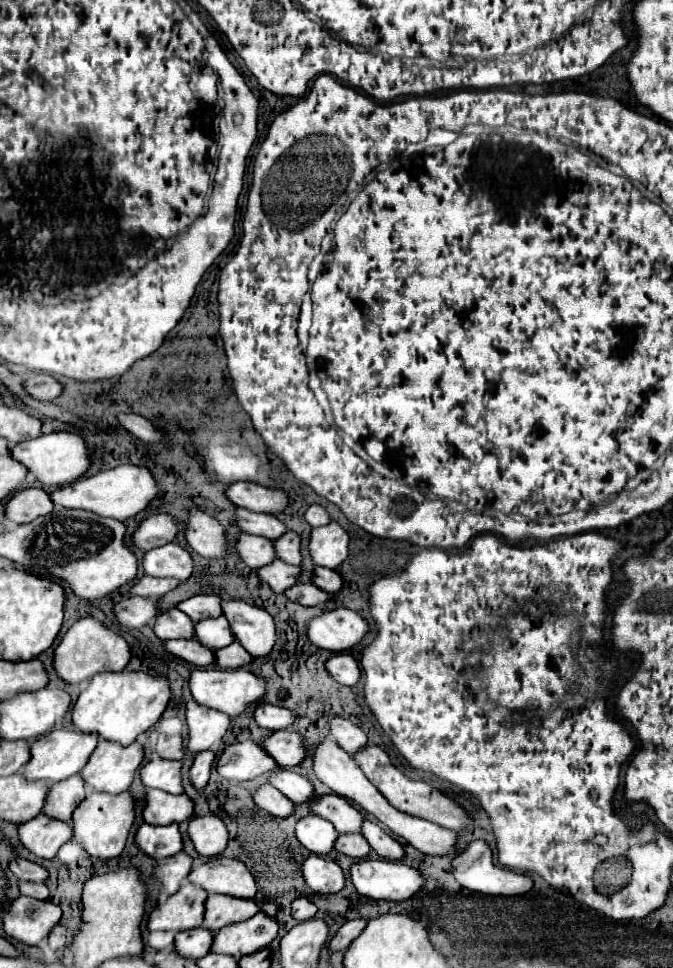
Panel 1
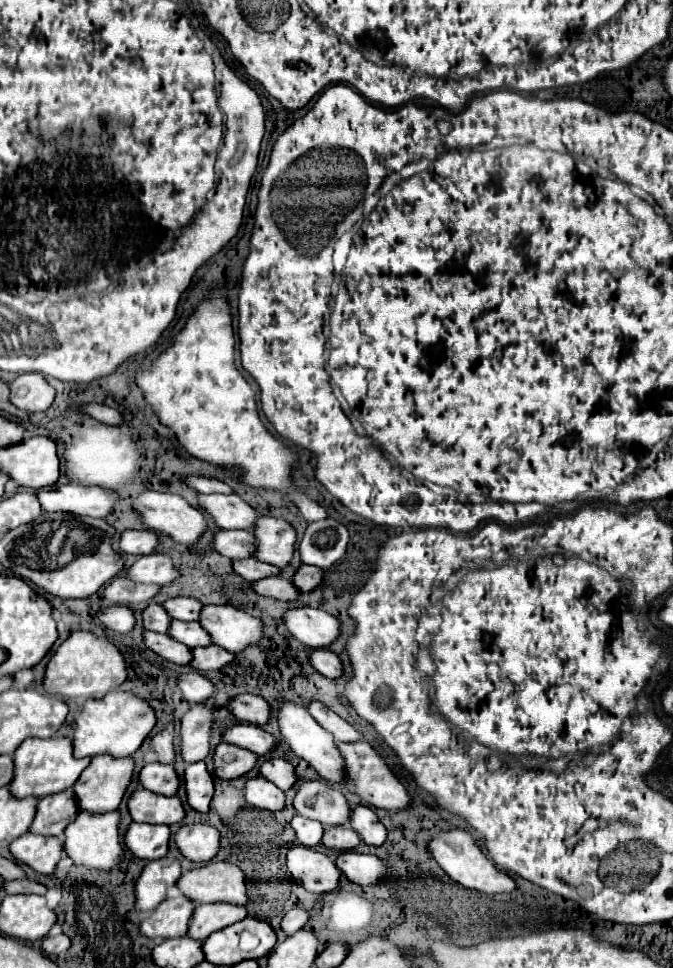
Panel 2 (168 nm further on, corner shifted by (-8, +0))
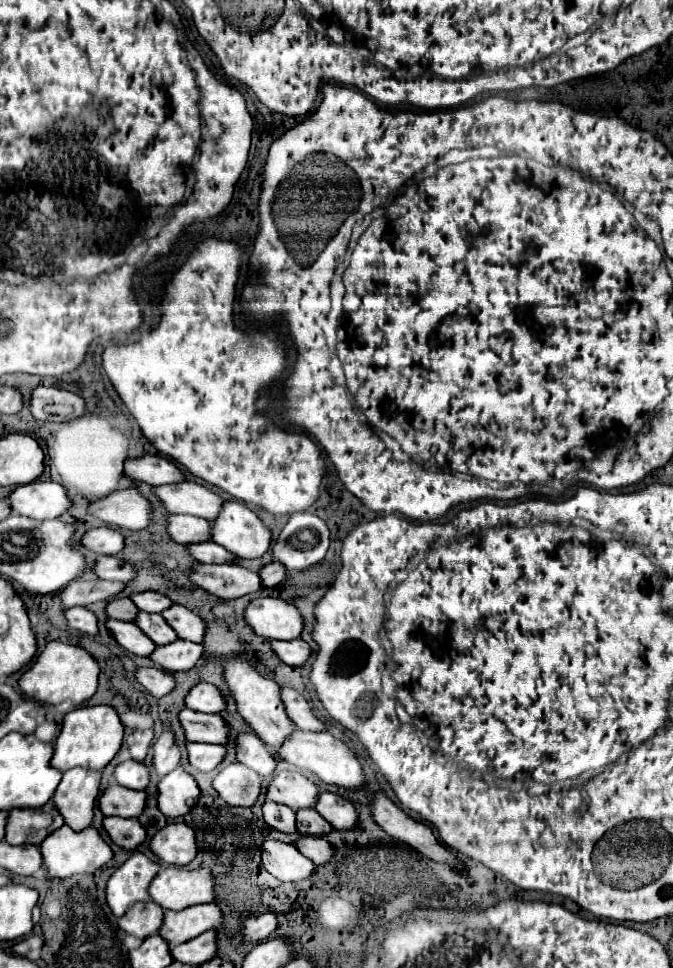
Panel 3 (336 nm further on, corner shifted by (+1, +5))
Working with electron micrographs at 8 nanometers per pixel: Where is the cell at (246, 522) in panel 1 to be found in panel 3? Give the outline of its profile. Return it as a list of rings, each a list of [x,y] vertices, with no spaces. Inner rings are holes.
[[[195,481],[161,485],[161,487],[155,487],[155,493],[165,503],[169,513],[195,515],[207,521],[215,521],[225,505],[225,499],[221,495],[217,495],[215,491]]]

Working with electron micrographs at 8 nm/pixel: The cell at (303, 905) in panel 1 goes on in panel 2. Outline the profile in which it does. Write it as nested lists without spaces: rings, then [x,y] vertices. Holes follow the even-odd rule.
[[[292,908],[292,910],[286,912],[286,916],[282,918],[280,928],[282,928],[288,936],[292,936],[294,932],[298,932],[298,930],[308,922],[308,918],[310,918],[310,914],[308,914],[306,910],[302,910],[302,908]]]

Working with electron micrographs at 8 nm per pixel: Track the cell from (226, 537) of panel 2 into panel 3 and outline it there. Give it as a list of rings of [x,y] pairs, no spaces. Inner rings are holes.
[[[171,515],[167,531],[173,541],[189,545],[189,543],[205,543],[213,535],[213,525],[201,517],[193,515]]]

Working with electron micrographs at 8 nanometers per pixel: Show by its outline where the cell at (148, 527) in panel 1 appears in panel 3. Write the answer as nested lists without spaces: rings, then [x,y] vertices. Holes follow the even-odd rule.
[[[97,527],[83,535],[81,543],[101,555],[117,555],[125,547],[125,537],[113,527]]]

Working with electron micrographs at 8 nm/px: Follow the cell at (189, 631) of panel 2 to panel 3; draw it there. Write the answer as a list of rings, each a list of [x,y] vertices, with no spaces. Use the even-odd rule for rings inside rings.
[[[143,613],[137,619],[137,625],[145,631],[145,635],[149,635],[149,639],[153,639],[153,643],[157,645],[167,645],[177,641],[177,631],[159,615],[159,613]]]

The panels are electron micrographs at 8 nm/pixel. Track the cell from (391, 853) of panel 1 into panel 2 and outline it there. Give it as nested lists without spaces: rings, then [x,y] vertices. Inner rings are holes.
[[[362,804],[352,806],[348,824],[358,832],[364,844],[380,846],[386,842],[386,834],[388,834],[386,828],[382,826],[382,822],[378,822],[378,816],[368,806],[362,806]]]

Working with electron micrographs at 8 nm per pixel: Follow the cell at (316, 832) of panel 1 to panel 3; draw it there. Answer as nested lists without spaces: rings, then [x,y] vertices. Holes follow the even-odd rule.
[[[267,801],[263,805],[263,817],[265,817],[265,823],[281,833],[297,833],[297,827],[295,827],[295,811],[285,807],[285,805],[279,805],[279,803],[273,803],[273,801]]]

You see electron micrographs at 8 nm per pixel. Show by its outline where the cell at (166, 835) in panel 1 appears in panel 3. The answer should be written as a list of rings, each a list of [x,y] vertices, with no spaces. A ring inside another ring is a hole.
[[[105,817],[103,827],[109,833],[111,841],[127,851],[135,851],[145,843],[147,833],[137,819],[121,819],[121,817]]]

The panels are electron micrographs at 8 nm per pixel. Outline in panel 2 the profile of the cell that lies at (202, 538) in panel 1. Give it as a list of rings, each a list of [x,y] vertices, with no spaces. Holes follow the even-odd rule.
[[[142,492],[136,496],[132,508],[140,514],[140,522],[146,530],[170,536],[172,540],[192,546],[200,540],[202,532],[206,530],[206,516],[198,508],[192,508],[184,498],[174,494],[162,494],[162,492]]]

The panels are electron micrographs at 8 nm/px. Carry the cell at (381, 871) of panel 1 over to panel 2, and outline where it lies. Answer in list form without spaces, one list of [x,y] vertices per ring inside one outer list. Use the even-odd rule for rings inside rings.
[[[342,852],[334,862],[350,882],[356,882],[360,886],[376,884],[376,880],[386,874],[386,864],[372,854]]]

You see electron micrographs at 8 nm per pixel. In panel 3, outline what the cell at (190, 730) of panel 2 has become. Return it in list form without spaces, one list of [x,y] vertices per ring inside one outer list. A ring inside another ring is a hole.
[[[163,731],[163,735],[155,741],[153,751],[155,751],[153,763],[155,763],[155,769],[157,769],[159,777],[165,777],[181,761],[181,751],[179,751],[179,745],[177,745],[177,739],[175,739],[173,731]]]

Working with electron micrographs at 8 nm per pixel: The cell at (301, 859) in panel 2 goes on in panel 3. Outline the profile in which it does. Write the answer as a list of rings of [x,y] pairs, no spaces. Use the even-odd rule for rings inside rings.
[[[265,841],[261,845],[261,861],[279,881],[303,881],[317,869],[315,863],[307,859],[293,843],[283,841]]]

